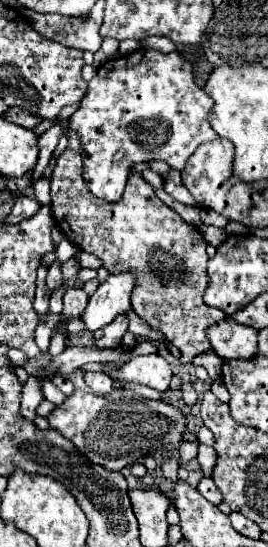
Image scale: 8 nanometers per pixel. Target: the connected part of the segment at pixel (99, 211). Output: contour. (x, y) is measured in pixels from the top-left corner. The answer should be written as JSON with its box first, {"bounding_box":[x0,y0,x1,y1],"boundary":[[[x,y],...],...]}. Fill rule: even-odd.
{"bounding_box":[50,129,224,363],"boundary":[[[68,129],[68,147],[58,157],[58,165],[50,177],[50,185],[52,185],[50,189],[52,215],[58,227],[68,237],[68,241],[76,245],[76,249],[80,251],[98,255],[110,273],[128,271],[136,277],[136,287],[132,291],[134,313],[142,317],[152,329],[164,333],[180,349],[180,363],[192,363],[196,355],[210,349],[206,339],[206,329],[210,325],[220,323],[224,319],[224,313],[220,313],[220,309],[212,309],[204,305],[202,301],[204,289],[208,285],[208,275],[206,275],[208,255],[206,255],[206,241],[200,235],[200,231],[188,225],[168,205],[164,205],[156,197],[154,189],[138,173],[130,175],[126,191],[122,199],[116,203],[100,201],[96,195],[92,195],[82,179],[82,143],[80,143],[80,135],[74,129]]]}

